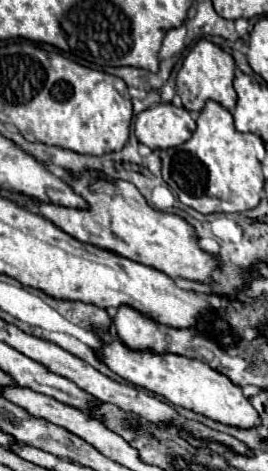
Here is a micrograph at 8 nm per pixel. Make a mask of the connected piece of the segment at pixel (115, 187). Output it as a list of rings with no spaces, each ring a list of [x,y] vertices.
[[[87,174],[87,176],[75,178],[75,182],[71,186],[77,194],[81,194],[87,200],[89,210],[43,204],[43,202],[27,200],[19,194],[17,194],[17,198],[21,202],[27,202],[27,204],[39,208],[39,212],[47,220],[51,220],[55,226],[59,226],[67,234],[75,236],[77,240],[105,248],[105,250],[111,250],[119,256],[141,262],[145,266],[157,268],[171,278],[205,282],[211,278],[213,270],[219,268],[219,260],[215,256],[207,254],[205,250],[201,250],[197,236],[195,236],[195,230],[187,220],[183,220],[177,214],[153,210],[131,182],[117,180],[111,184],[101,176]]]

